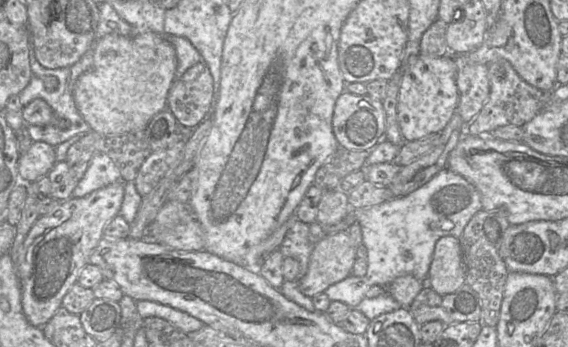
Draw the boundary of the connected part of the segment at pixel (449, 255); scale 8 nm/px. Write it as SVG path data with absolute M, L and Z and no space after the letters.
M441 237L435 244L427 285L439 295L456 292L465 284L465 265L460 239Z

